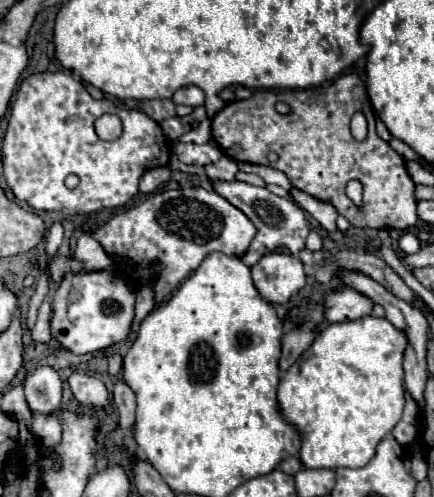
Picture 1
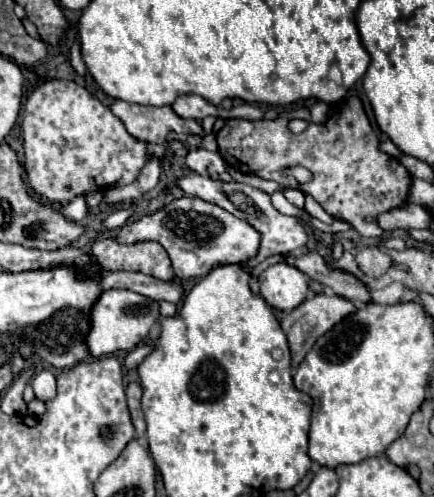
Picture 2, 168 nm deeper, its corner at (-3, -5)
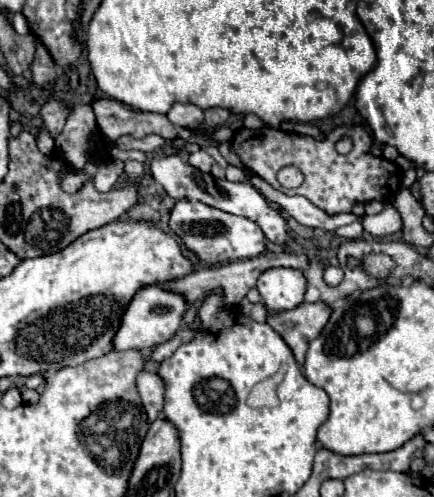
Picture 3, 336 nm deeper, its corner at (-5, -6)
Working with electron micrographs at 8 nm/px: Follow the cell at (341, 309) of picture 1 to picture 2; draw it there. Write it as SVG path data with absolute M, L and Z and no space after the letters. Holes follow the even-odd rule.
M320 293L320 295L312 297L312 299L306 299L304 303L300 303L296 309L290 311L290 315L286 313L282 317L280 325L282 325L282 329L284 329L286 337L288 337L288 345L290 345L290 351L292 351L292 367L296 369L302 363L302 359L306 357L306 353L312 349L312 345L316 343L316 339L320 335L324 335L330 327L334 327L338 321L342 321L344 317L348 317L354 311L356 311L356 307L350 301L346 301L346 299L338 297L338 295Z

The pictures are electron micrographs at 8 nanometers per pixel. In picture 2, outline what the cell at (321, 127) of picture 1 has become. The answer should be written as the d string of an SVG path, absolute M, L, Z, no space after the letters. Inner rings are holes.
M348 97L332 105L332 113L324 125L310 121L308 109L294 109L282 113L276 121L246 121L228 119L218 131L218 147L226 163L242 173L254 173L288 187L298 187L294 177L284 175L284 169L302 165L312 173L312 181L304 183L304 193L312 195L326 213L334 219L344 219L364 237L380 237L382 229L376 223L364 223L368 215L380 215L406 203L412 177L398 163L398 159L378 149L378 135L368 121L368 115L358 97ZM290 119L310 121L306 131L294 135L288 129Z

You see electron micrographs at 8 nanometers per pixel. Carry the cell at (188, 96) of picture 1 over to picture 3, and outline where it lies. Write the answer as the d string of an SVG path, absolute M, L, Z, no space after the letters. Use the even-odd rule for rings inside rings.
M174 104L168 112L168 118L176 126L184 128L200 128L204 122L204 112L196 104Z

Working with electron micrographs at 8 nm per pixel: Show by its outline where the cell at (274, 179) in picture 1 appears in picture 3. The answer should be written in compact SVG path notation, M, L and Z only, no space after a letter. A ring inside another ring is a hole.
M252 174L250 182L254 188L258 188L270 202L276 202L280 208L284 208L292 218L296 218L300 224L310 226L310 228L324 228L328 232L332 232L338 226L344 224L352 224L362 220L362 216L354 216L352 212L338 212L338 214L326 214L324 210L316 208L310 200L306 200L304 196L286 196L280 190L272 188L266 180L262 180L260 176Z

